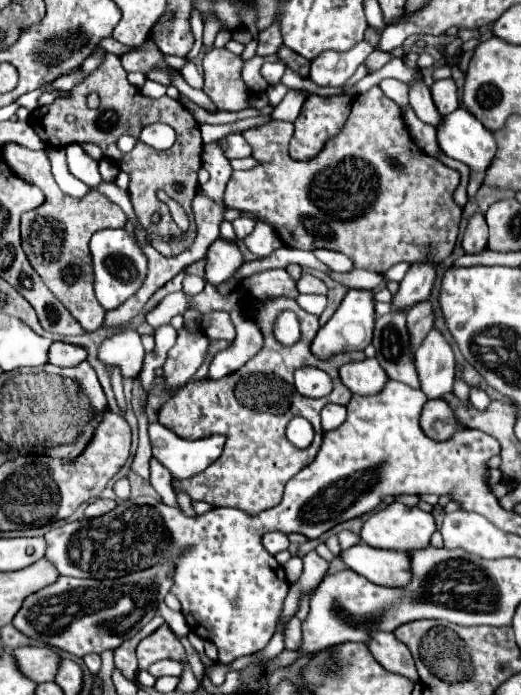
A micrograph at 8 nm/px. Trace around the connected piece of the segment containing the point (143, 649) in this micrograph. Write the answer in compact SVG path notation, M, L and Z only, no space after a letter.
M162 624L154 634L140 640L136 649L138 669L147 670L151 664L162 659L182 660L186 662L186 652L182 642L174 636L168 624Z

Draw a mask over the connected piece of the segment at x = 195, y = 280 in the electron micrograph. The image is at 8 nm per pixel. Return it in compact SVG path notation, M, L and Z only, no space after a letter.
M186 276L184 278L184 294L188 298L194 298L194 296L198 296L204 290L204 284L206 282L202 278L198 278L198 276Z

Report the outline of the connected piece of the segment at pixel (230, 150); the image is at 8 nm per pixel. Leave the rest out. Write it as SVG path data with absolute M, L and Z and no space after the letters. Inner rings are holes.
M230 134L230 136L222 138L220 146L222 146L224 156L226 156L228 160L232 160L232 158L246 158L246 156L252 154L250 144L242 138L242 134Z

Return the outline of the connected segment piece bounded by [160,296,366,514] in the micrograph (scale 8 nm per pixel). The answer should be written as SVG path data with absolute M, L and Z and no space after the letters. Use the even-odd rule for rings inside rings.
M286 296L268 298L268 300L250 298L250 306L254 310L244 310L244 312L248 314L248 318L256 322L256 326L264 336L262 350L252 360L248 360L238 372L230 376L224 376L220 380L204 378L182 386L160 408L160 424L186 440L200 440L212 434L226 436L222 456L204 472L186 480L182 488L190 494L192 500L202 500L208 502L210 506L232 506L246 514L260 514L266 508L276 506L282 500L284 484L316 458L324 432L320 426L320 410L324 408L324 404L350 402L352 394L350 390L346 390L346 386L342 386L338 378L338 368L346 362L364 360L366 356L364 352L346 352L346 354L338 354L330 362L318 362L318 358L310 354L310 342L318 332L318 316L302 310L294 298L286 298ZM280 310L292 310L300 318L302 338L294 346L282 346L272 336L272 324L274 318L280 314ZM302 366L320 368L332 378L334 390L328 394L328 398L312 400L296 392L292 374ZM294 416L306 418L316 432L314 442L306 450L294 448L284 436L286 424Z

